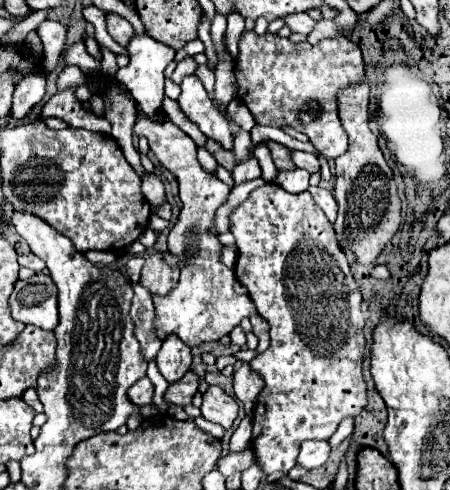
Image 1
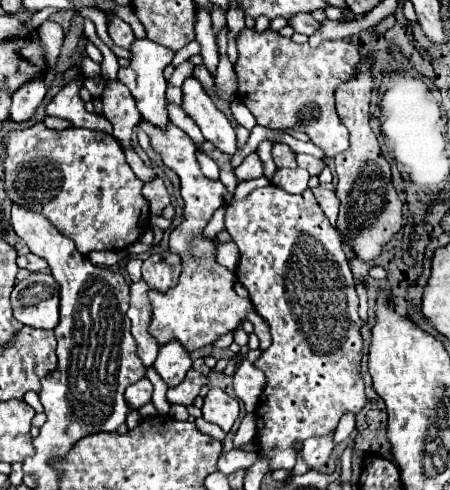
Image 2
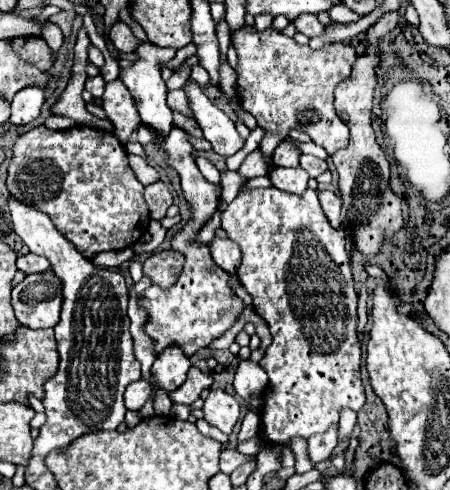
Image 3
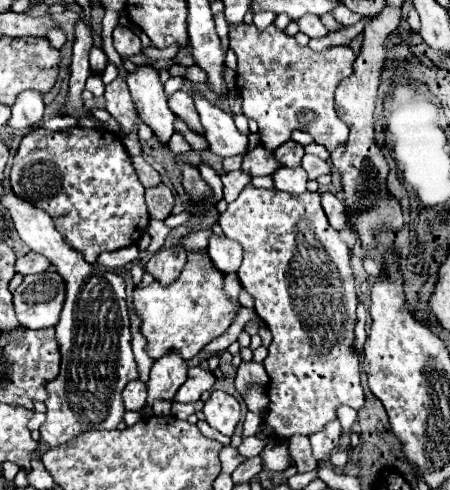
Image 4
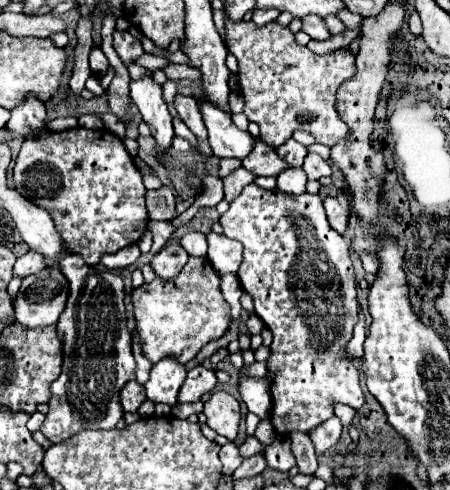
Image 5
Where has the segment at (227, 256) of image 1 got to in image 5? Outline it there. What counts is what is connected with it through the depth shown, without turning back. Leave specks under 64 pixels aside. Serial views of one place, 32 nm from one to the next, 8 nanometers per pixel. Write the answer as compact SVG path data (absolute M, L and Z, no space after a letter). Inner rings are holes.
M208 232L206 240L208 240L208 262L212 264L212 268L220 276L228 272L236 272L242 260L240 242L230 240L228 236L216 232Z

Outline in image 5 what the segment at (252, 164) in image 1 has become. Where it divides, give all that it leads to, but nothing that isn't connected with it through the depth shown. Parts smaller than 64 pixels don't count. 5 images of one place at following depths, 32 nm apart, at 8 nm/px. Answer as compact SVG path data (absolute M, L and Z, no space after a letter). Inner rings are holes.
M256 138L256 146L252 150L252 156L248 160L242 160L242 166L256 176L278 176L282 170L288 170L290 166L278 156L276 148L266 144L262 138Z

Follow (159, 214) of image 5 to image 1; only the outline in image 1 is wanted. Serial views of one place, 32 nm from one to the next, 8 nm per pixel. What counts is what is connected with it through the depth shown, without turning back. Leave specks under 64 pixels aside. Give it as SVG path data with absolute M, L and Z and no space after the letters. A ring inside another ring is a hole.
M154 174L142 178L142 194L144 194L144 198L150 202L152 210L158 208L158 206L162 206L162 204L166 202L164 184L162 184L162 180L160 180L158 176L154 176Z

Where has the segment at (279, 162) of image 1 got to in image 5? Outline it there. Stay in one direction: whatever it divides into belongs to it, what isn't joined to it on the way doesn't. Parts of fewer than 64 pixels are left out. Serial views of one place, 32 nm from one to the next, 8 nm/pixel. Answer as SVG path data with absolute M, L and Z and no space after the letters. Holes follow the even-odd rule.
M290 138L288 142L284 142L284 144L278 146L276 150L278 150L280 156L282 156L290 166L294 166L294 168L302 166L302 162L304 162L304 158L306 158L306 154L308 154L308 146L296 142L294 138Z

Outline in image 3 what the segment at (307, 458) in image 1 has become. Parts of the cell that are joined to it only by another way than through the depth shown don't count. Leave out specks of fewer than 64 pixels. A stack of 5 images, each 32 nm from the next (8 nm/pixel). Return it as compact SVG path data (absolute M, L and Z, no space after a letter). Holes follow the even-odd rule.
M332 424L326 432L308 438L308 454L310 460L318 466L332 456L332 450L338 444L338 424Z

